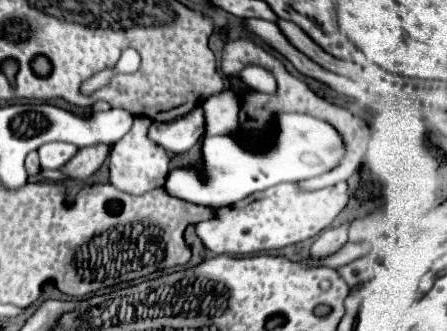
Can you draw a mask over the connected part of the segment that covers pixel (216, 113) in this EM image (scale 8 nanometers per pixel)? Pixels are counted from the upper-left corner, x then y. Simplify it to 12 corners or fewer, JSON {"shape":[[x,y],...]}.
{"shape":[[223,90],[203,102],[205,136],[239,128],[239,96]]}

